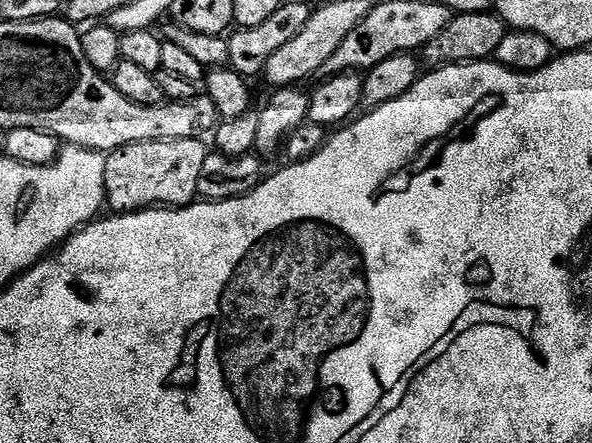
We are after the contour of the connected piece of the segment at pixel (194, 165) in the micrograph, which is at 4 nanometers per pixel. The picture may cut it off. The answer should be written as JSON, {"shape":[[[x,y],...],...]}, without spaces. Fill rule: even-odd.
{"shape":[[[159,140],[138,142],[117,152],[107,153],[107,207],[113,213],[143,212],[157,206],[183,208],[198,196],[198,178],[202,178],[202,164],[210,155],[204,140]]]}

